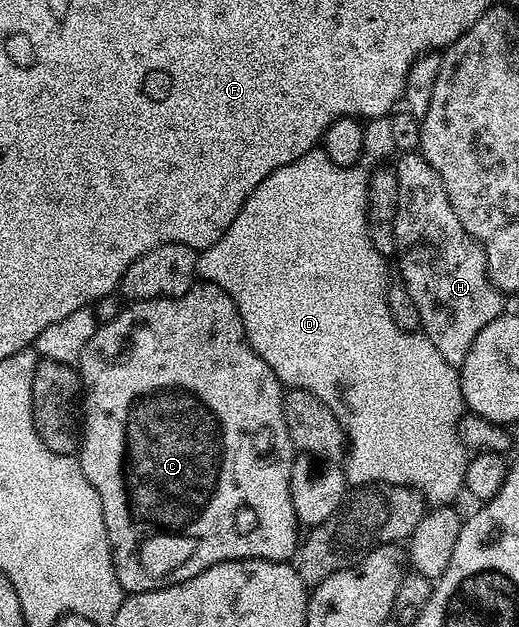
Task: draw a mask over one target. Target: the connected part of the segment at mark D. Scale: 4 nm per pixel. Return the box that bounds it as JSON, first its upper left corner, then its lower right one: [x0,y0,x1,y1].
[197,148,468,507]

